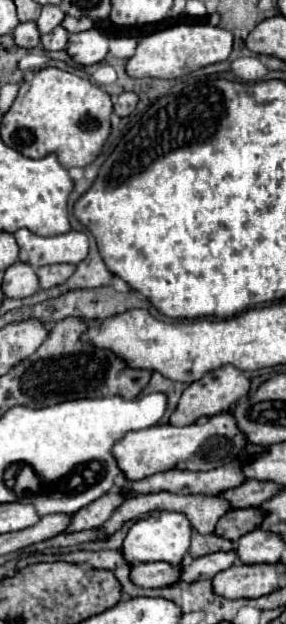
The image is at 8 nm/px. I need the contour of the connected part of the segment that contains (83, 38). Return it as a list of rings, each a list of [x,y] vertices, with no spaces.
[[[86,30],[68,36],[66,52],[72,56],[74,62],[82,66],[92,66],[104,60],[108,54],[108,38],[98,30]]]

